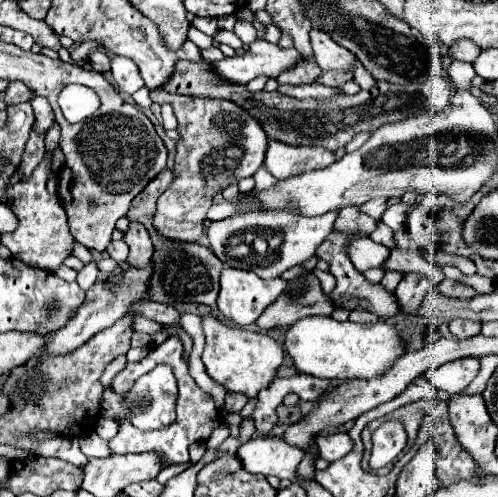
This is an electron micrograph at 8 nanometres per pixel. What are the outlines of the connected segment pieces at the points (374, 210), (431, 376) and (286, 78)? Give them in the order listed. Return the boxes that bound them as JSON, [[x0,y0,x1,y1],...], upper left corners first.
[[362,196,400,220],[426,356,480,394],[278,58,320,84]]

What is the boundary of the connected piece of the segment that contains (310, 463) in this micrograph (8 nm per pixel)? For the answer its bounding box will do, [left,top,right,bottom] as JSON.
[298,454,314,480]

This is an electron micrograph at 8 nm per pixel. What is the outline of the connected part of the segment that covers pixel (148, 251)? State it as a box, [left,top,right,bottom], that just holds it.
[124,222,152,268]

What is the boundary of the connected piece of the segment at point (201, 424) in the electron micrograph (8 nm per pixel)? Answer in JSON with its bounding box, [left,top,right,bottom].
[108,336,224,466]

